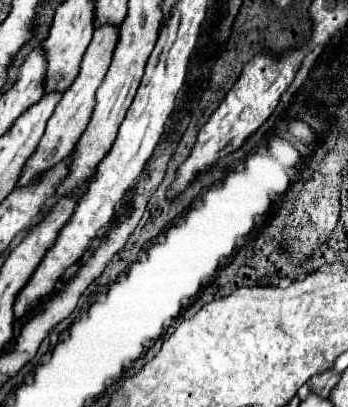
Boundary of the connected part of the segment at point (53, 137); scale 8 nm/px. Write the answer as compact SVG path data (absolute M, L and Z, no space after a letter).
M100 24L94 30L92 42L82 58L80 64L80 72L76 76L76 80L72 82L72 86L64 92L60 104L56 106L52 118L46 124L46 132L36 148L36 152L32 154L34 158L34 166L30 166L30 174L38 174L38 170L44 170L46 166L54 166L54 162L60 162L66 154L70 154L78 142L78 138L84 134L88 122L90 122L90 114L94 110L94 98L96 98L96 90L102 84L102 78L106 76L114 50L118 46L118 38L120 38L120 24Z

